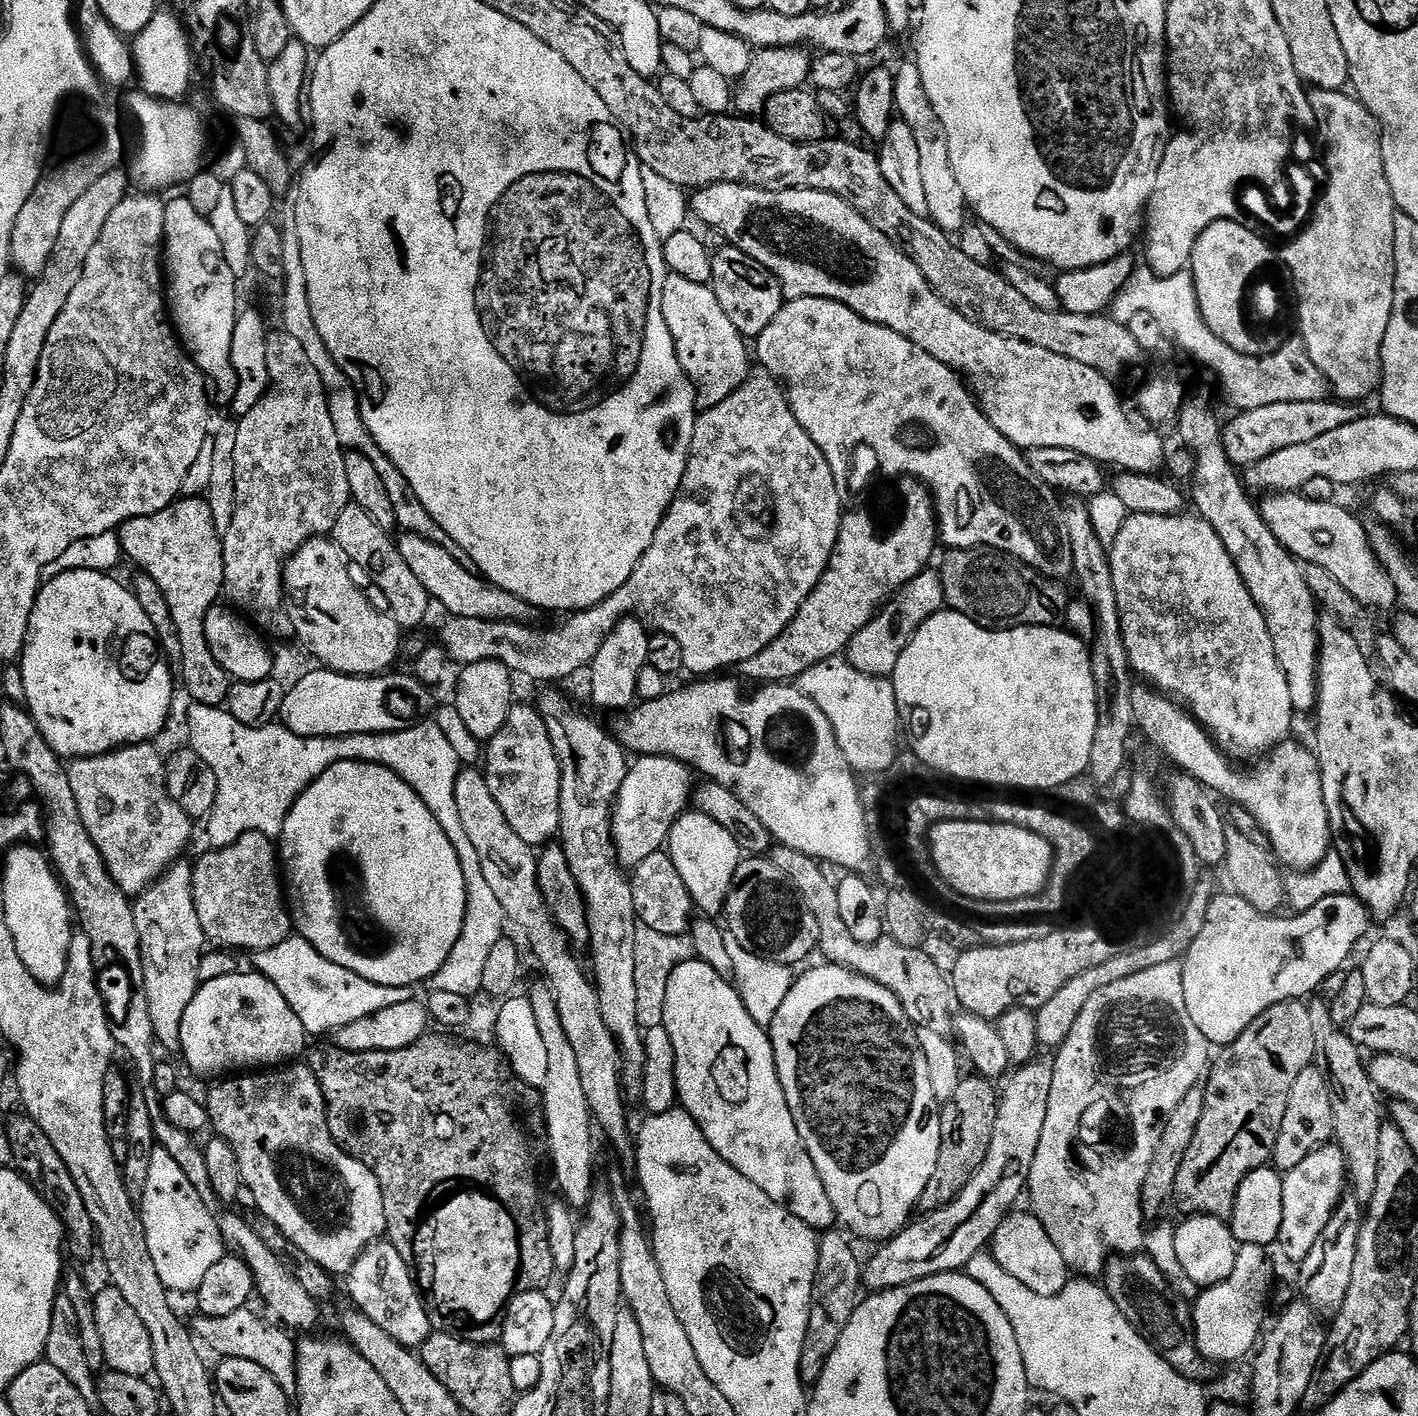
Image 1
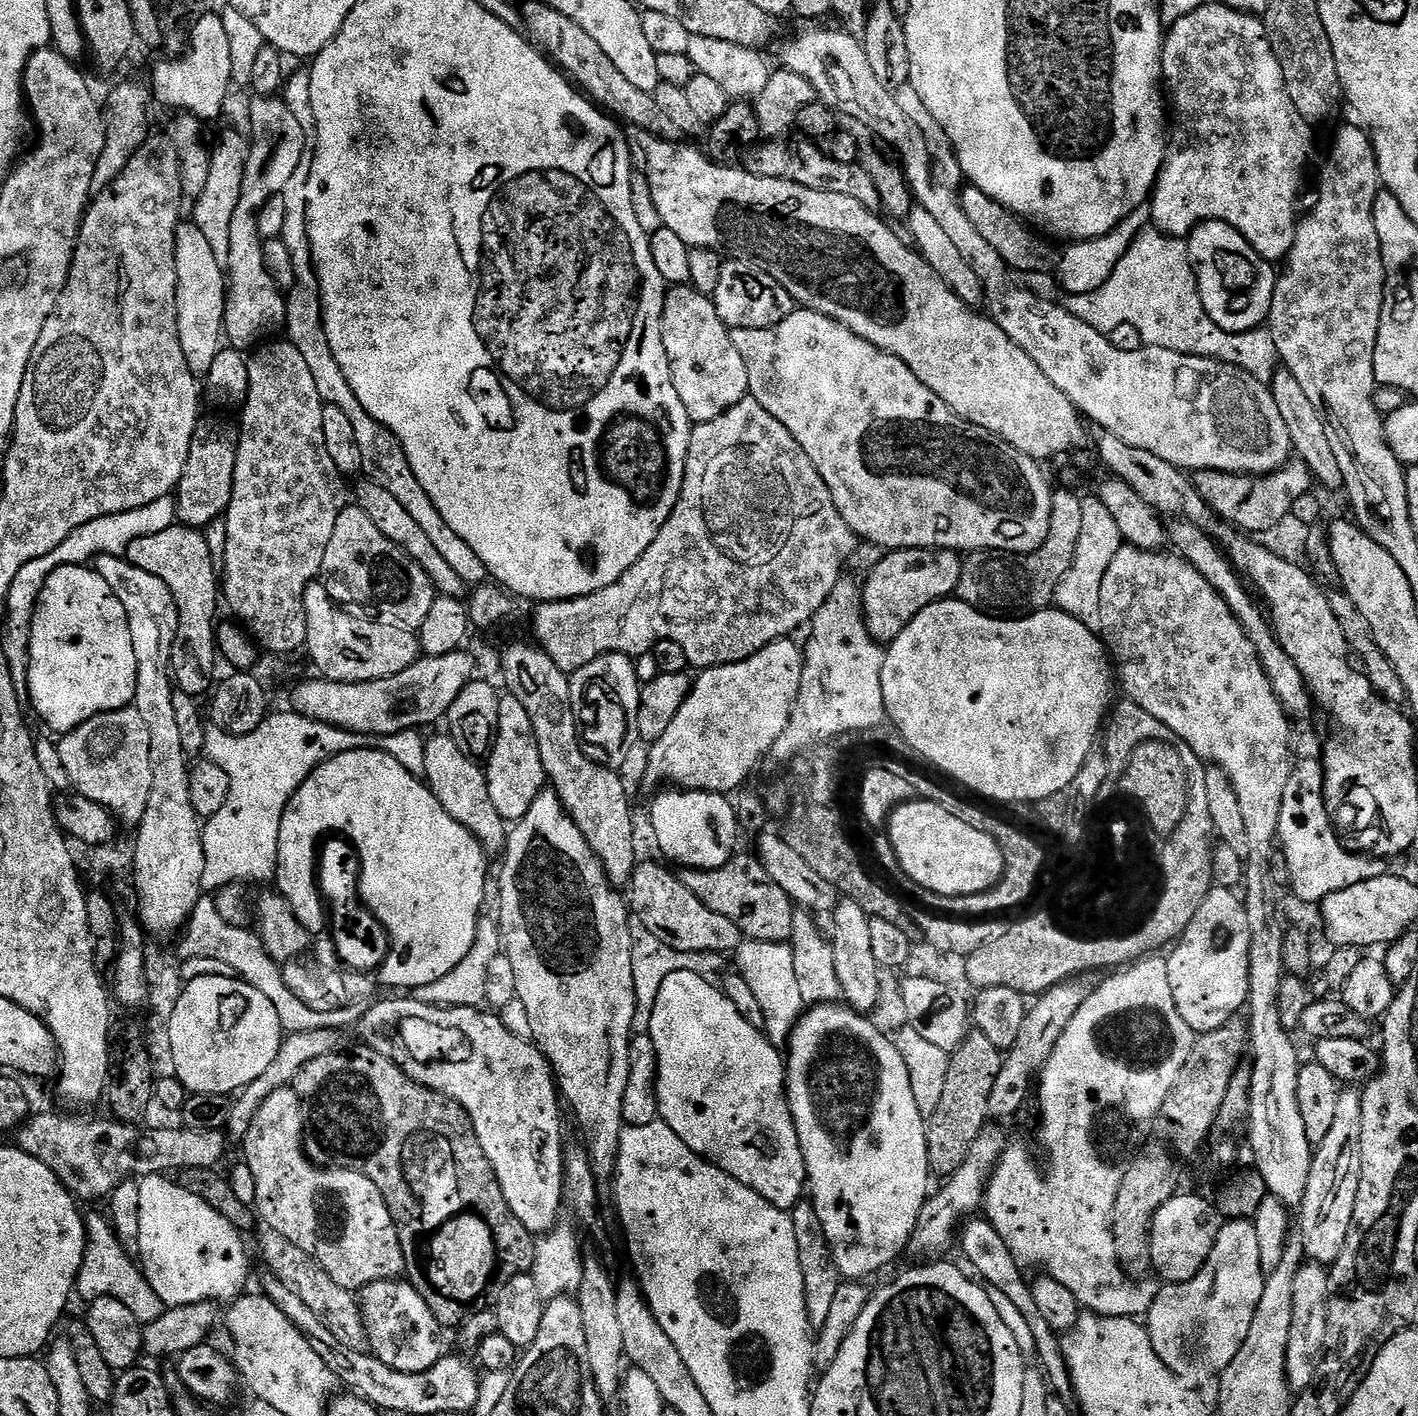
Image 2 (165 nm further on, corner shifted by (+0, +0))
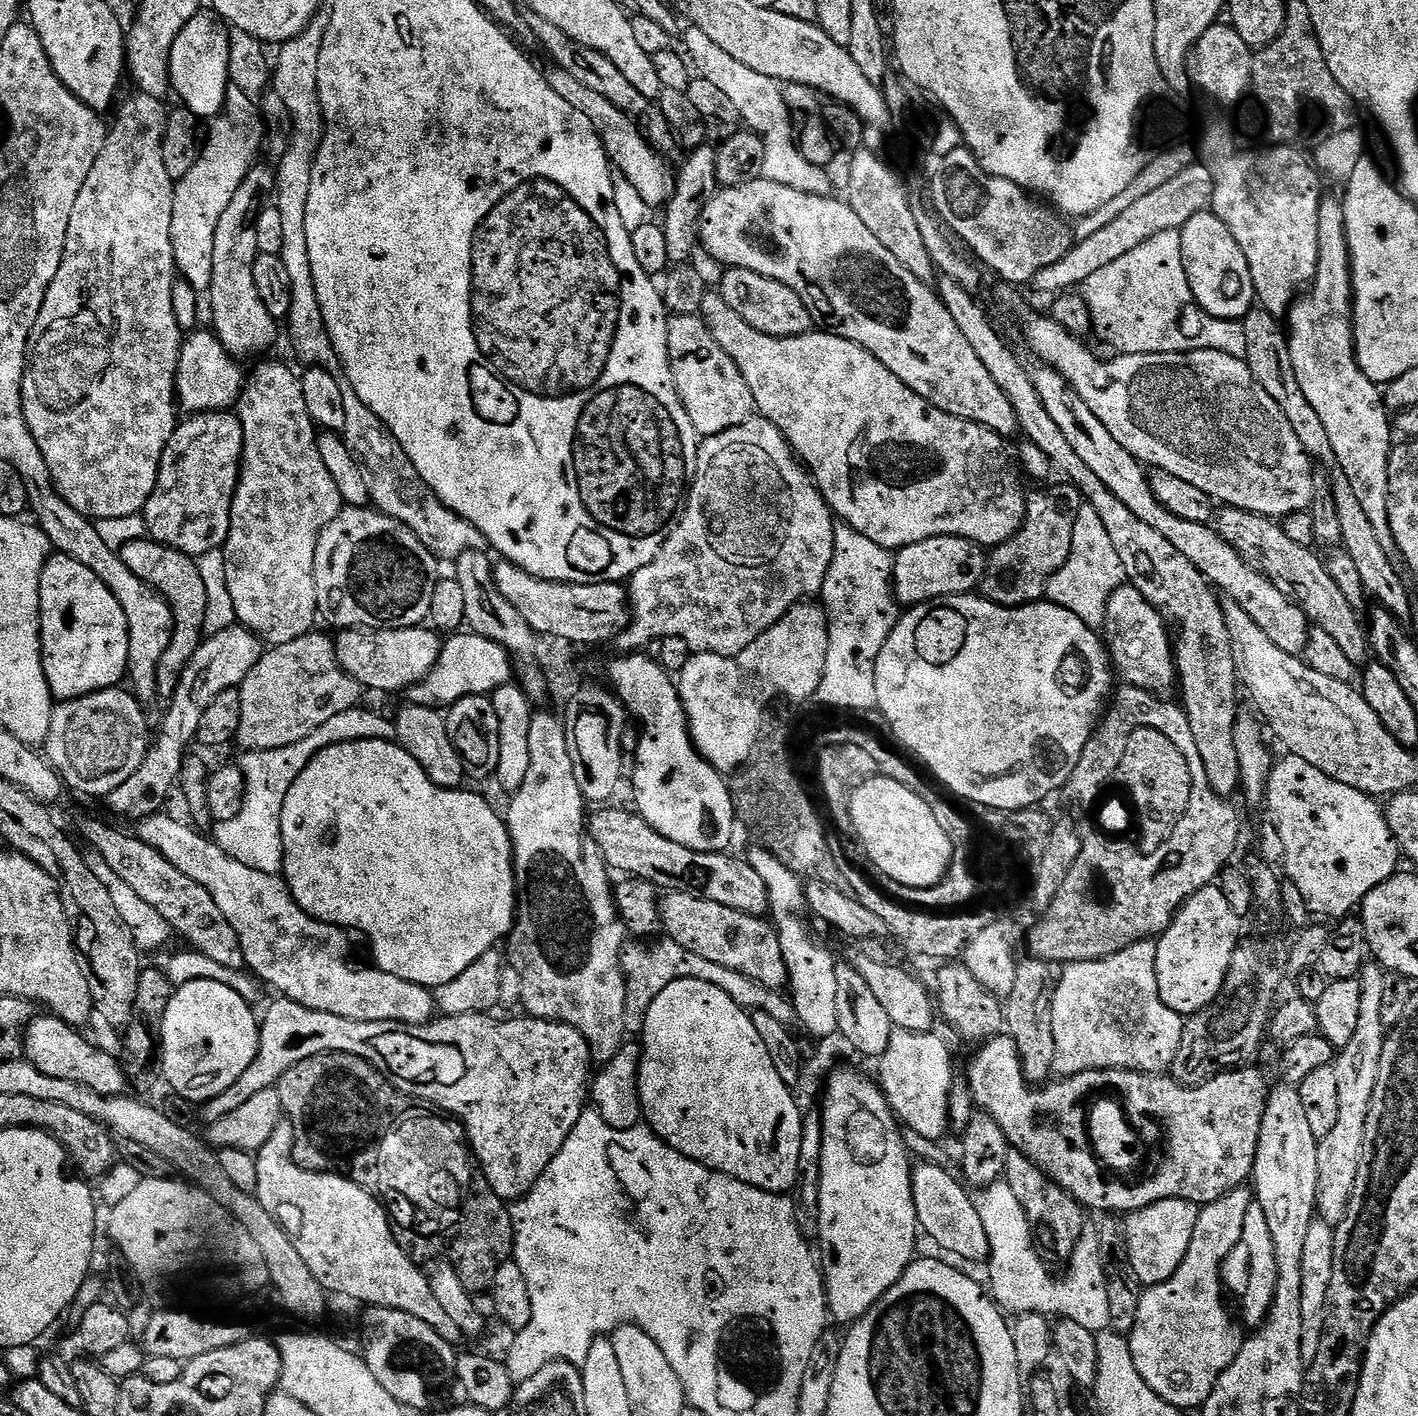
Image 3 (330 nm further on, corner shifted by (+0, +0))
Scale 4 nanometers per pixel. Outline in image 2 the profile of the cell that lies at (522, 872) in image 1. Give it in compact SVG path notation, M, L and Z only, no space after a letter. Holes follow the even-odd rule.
M441 734L426 743L426 766L423 779L438 798L438 802L442 802L446 814L454 818L454 822L466 826L466 830L470 830L474 838L478 838L485 852L500 854L508 846L510 828L494 806L493 799L490 798L485 769L476 764L479 763L467 752L462 751L458 742L454 742L447 734Z

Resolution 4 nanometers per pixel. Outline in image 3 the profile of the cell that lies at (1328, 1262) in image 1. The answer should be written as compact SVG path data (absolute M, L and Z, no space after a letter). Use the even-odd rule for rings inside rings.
M1375 962L1365 963L1358 977L1362 1003L1358 1006L1358 1027L1354 1038L1339 1049L1334 1060L1334 1074L1338 1077L1338 1123L1326 1138L1318 1141L1318 1194L1316 1211L1319 1219L1338 1225L1346 1218L1348 1203L1358 1178L1360 1155L1366 1134L1366 1118L1370 1114L1370 1098L1374 1098L1374 1086L1378 1083L1378 1066L1382 1058L1382 1046L1386 1029L1382 1022L1381 1003L1385 982L1385 969Z

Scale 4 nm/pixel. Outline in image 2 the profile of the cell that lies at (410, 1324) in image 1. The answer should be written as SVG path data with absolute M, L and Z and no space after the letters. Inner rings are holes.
M407 1279L370 1282L359 1289L358 1303L371 1355L386 1362L386 1366L399 1372L421 1372L430 1370L430 1366L445 1355L446 1348L440 1341L442 1326L434 1318L430 1306L426 1306L422 1294L418 1294Z

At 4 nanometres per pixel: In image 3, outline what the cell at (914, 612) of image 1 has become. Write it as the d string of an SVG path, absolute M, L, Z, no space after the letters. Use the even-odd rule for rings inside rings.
M935 536L914 542L895 553L892 591L904 606L975 593L984 577L988 558L989 553L981 545L957 536Z

